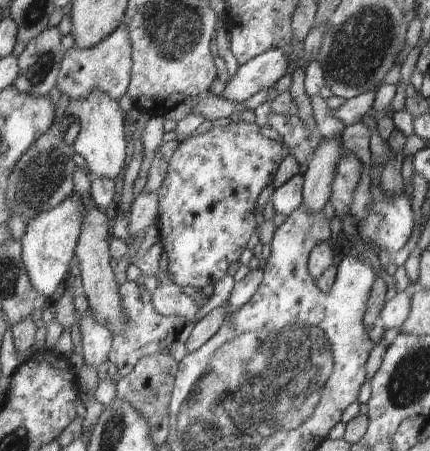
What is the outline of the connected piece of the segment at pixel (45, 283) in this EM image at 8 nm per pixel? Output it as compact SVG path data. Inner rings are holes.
M72 191L72 195L62 199L62 203L58 203L56 207L42 211L34 219L30 219L24 235L19 240L22 248L22 261L30 283L48 302L54 295L54 291L58 289L58 285L65 281L66 273L69 272L68 267L75 255L76 244L82 231L85 207L84 201Z

